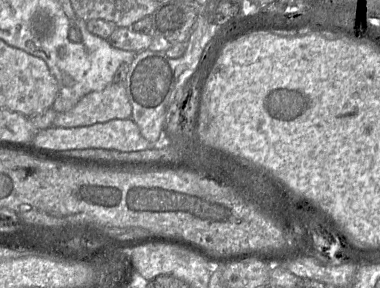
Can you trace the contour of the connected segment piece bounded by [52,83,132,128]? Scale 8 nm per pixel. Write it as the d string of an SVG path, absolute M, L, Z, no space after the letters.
M112 83L101 91L82 97L69 111L58 113L52 127L81 127L112 119L128 119L132 108L125 84Z

